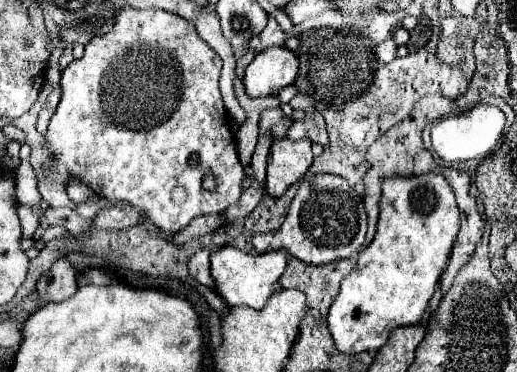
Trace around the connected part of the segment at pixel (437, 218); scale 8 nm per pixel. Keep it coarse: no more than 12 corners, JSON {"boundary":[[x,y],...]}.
{"boundary":[[438,173],[386,177],[328,327],[342,353],[420,323],[460,211]]}

